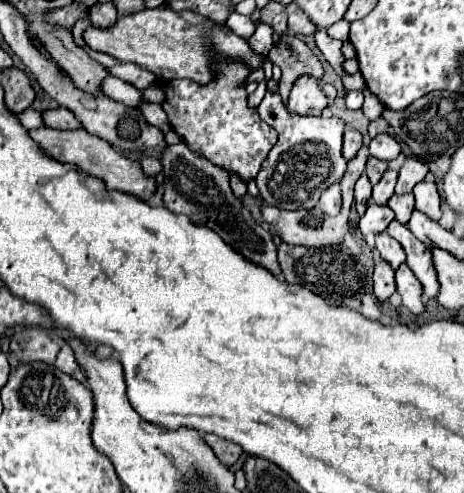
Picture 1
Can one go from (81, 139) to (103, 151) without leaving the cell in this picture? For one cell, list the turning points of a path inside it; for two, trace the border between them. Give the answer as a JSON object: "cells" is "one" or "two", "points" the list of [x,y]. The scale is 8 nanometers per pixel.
{"cells":"one","points":[[92,141]]}

